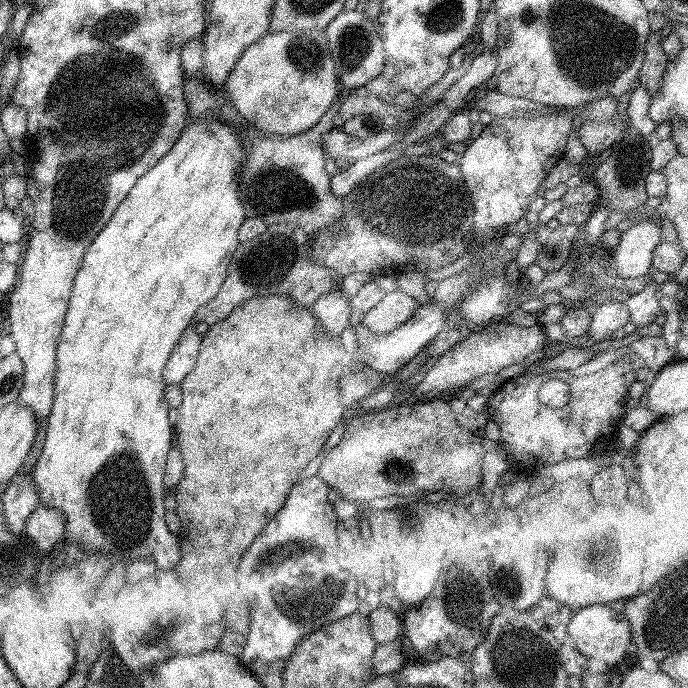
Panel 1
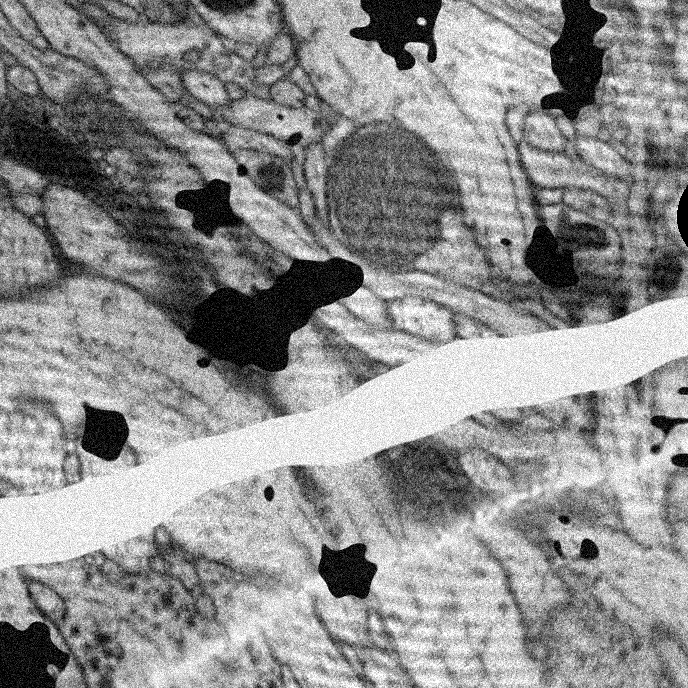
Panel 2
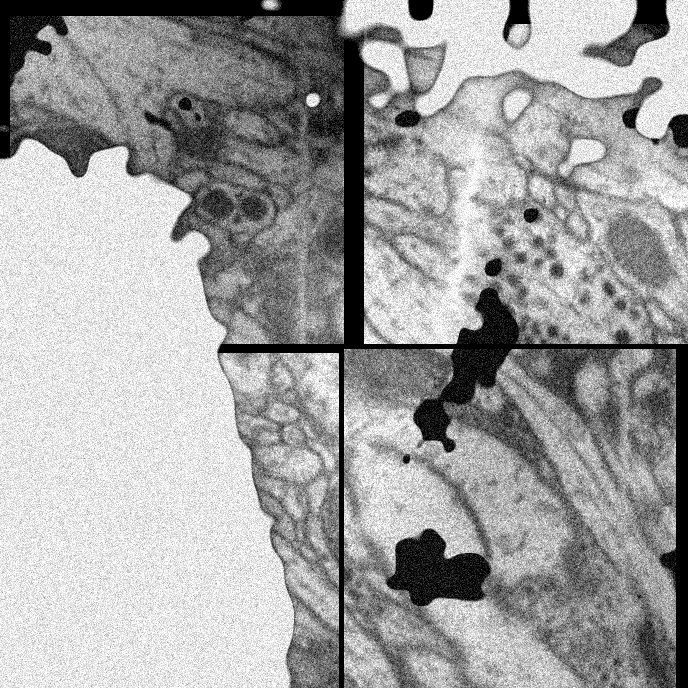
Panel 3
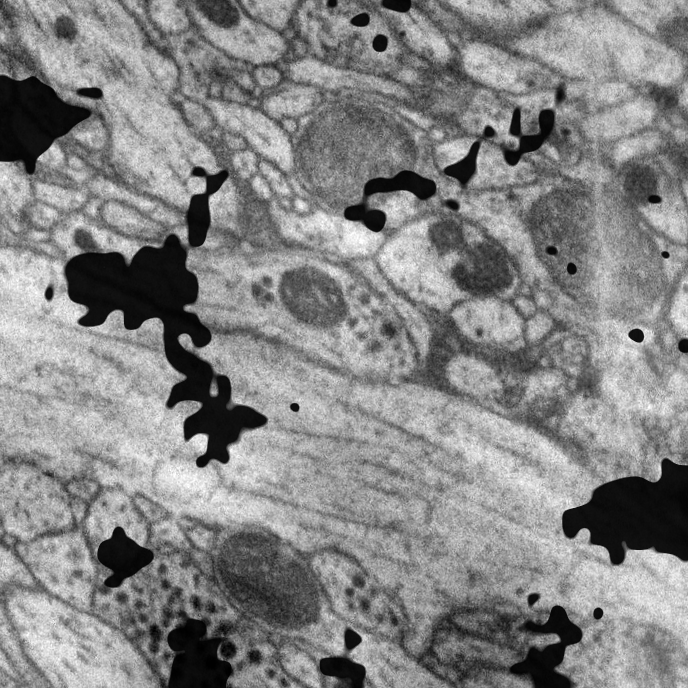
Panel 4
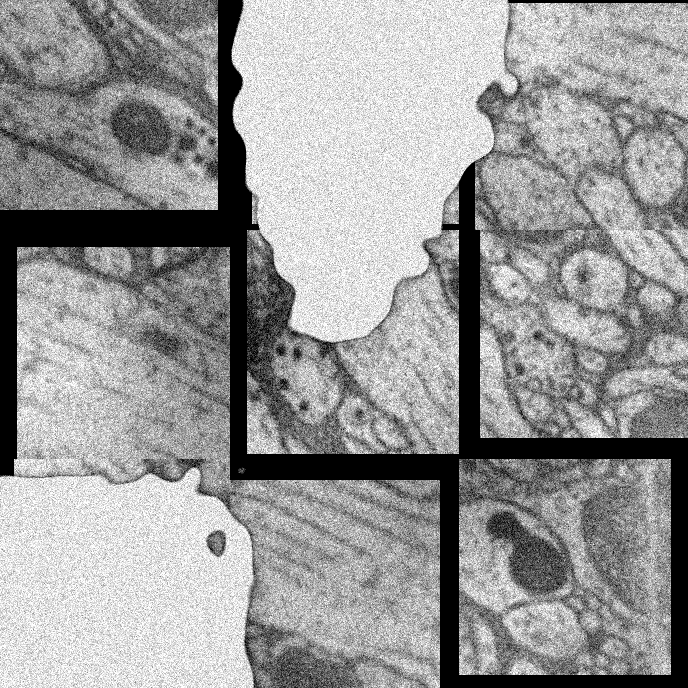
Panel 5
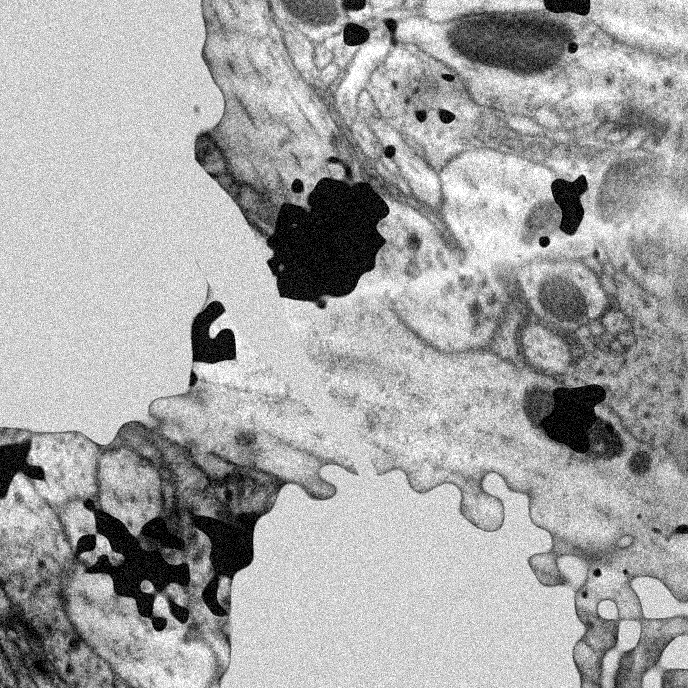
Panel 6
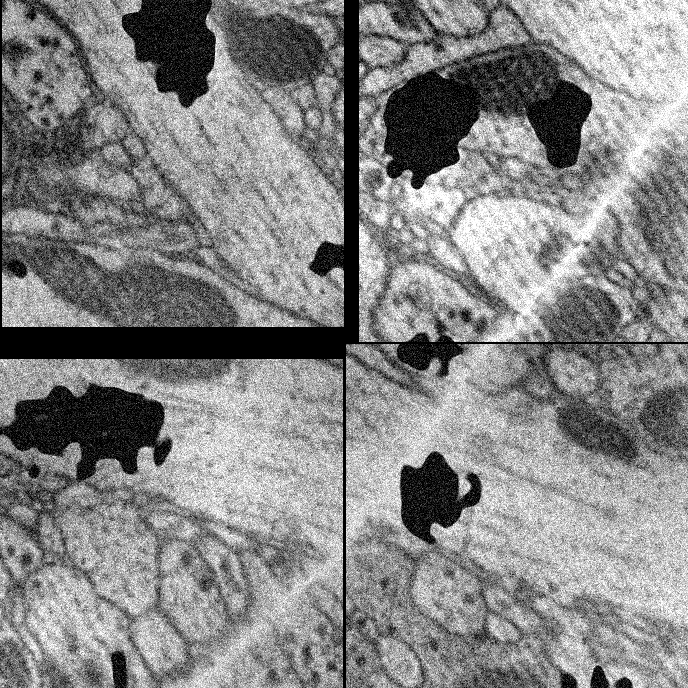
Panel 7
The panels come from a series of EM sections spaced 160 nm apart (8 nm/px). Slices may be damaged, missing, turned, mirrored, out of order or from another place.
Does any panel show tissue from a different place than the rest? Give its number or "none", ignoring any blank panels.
1

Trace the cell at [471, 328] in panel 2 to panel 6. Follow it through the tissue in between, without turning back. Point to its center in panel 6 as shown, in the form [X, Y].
[567, 296]

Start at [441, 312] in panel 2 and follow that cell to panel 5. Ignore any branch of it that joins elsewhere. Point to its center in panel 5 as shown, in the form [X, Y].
[499, 556]

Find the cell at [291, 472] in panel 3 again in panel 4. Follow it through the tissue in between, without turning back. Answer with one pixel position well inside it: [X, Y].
[291, 103]

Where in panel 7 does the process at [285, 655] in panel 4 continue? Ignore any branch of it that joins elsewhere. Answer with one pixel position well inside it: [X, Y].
[401, 663]

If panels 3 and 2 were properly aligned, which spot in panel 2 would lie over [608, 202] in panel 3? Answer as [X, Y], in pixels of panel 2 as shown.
[240, 592]

